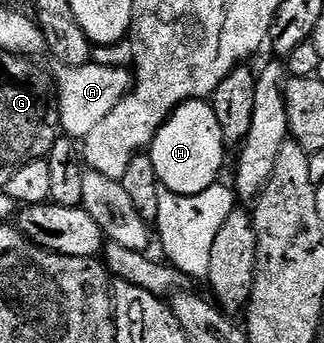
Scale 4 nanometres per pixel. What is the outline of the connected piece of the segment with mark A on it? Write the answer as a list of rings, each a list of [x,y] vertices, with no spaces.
[[[92,63],[76,67],[61,67],[55,73],[55,89],[61,106],[61,128],[74,139],[83,139],[95,131],[95,126],[119,103],[135,84],[135,77],[128,68],[119,66],[99,66]]]

